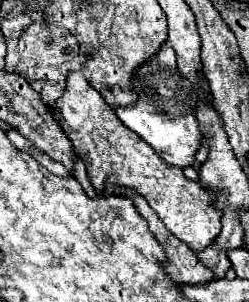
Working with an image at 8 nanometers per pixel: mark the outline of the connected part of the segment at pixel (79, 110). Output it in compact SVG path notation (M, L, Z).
M81 72L69 74L65 94L57 100L57 108L59 114L55 114L55 120L73 142L77 156L85 162L89 182L97 194L105 192L105 184L137 190L159 214L167 230L173 232L173 236L185 242L191 250L201 252L215 244L221 232L221 212L213 208L209 194L201 190L199 182L185 178L179 166L171 166L161 160L147 142L125 128L123 122L115 116L113 108L105 104L101 94L97 94L97 90L89 84L89 80L85 80Z

